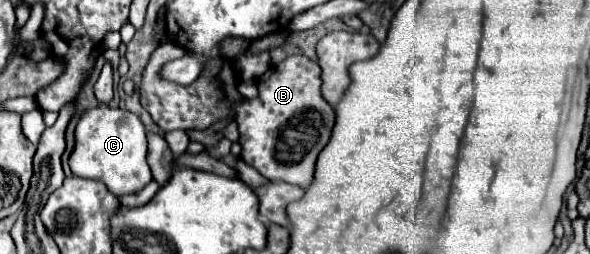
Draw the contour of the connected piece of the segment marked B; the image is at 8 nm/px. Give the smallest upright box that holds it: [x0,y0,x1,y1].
[233,56,335,188]

